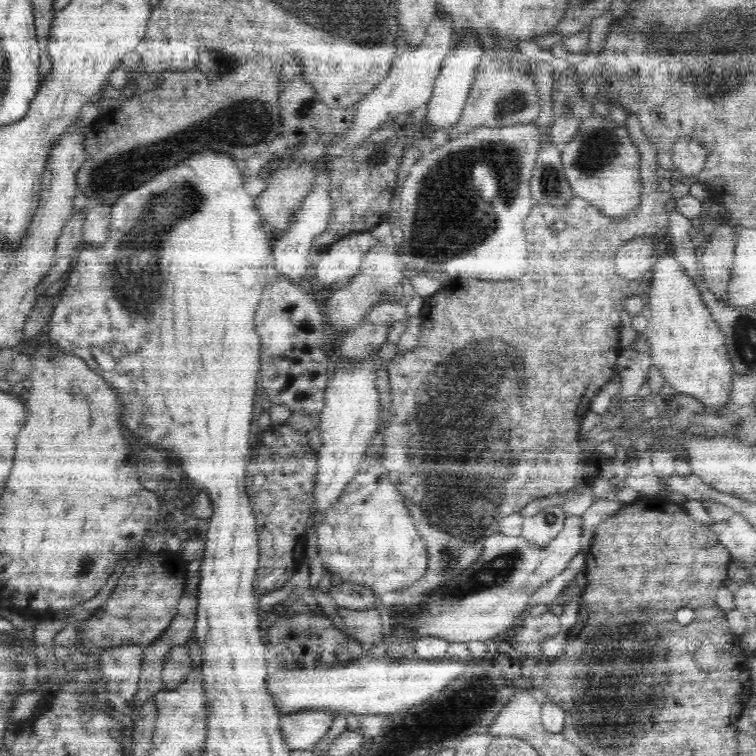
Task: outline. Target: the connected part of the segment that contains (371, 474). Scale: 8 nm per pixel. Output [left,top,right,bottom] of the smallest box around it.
[317,466,428,595]

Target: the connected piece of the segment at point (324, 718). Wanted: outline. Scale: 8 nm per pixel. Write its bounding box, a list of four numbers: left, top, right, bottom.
[280,709,336,754]

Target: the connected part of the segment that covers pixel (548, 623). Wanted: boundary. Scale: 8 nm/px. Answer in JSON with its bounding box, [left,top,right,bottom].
[515,611,562,660]

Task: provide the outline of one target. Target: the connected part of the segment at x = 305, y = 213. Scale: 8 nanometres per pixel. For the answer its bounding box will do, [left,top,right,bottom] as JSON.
[271,167,332,284]

